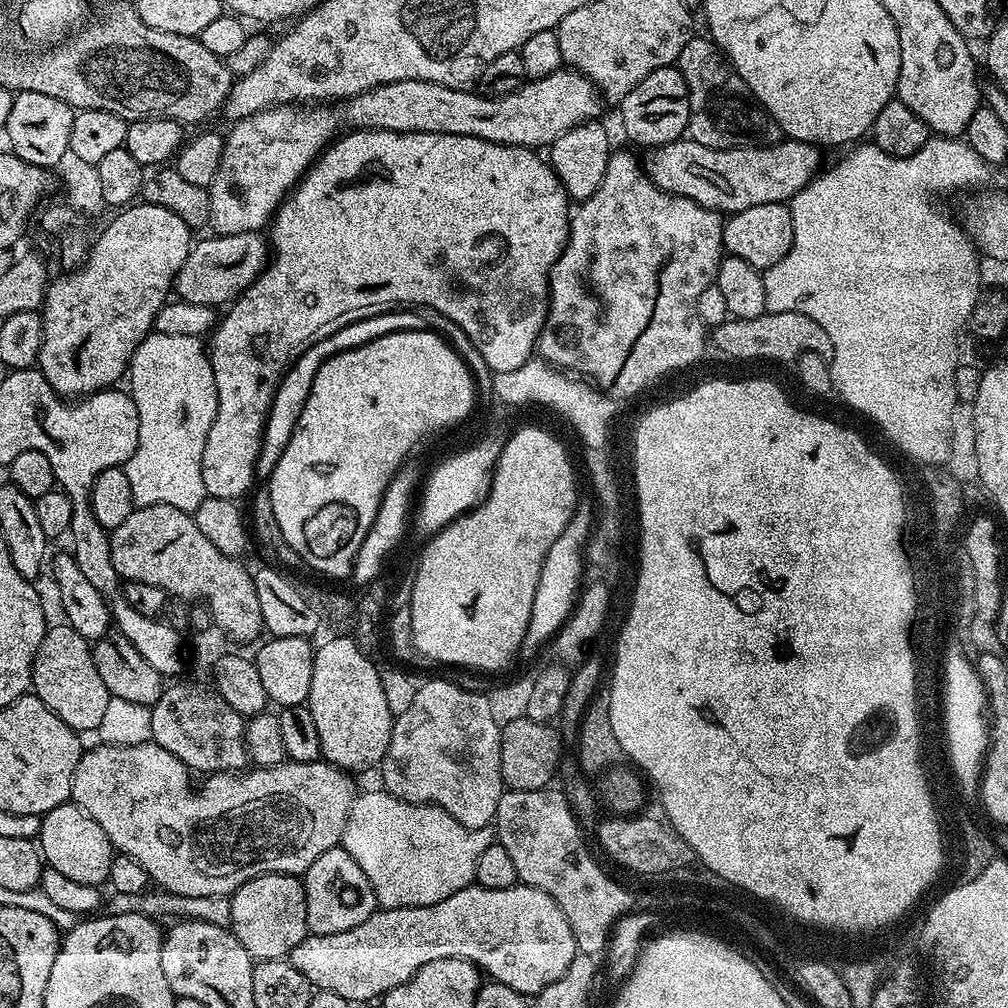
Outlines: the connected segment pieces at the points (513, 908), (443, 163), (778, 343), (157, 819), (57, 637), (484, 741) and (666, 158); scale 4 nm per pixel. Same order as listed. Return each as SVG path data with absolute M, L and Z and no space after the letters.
M517 882L506 890L490 890L479 886L469 886L450 894L450 898L442 898L442 902L434 902L430 906L410 906L409 908L380 908L362 926L354 926L354 930L342 930L342 934L329 936L307 935L290 953L290 962L298 970L298 974L306 974L313 989L327 990L346 998L350 1002L356 1000L379 1001L387 992L402 986L422 966L430 962L438 962L438 958L462 958L480 969L488 972L493 981L510 986L510 990L518 990L524 996L535 997L550 982L558 982L570 962L577 956L574 934L570 930L570 922L566 922L566 914L546 894L528 884Z
M348 130L339 138L332 141L331 145L320 153L315 164L305 172L300 183L288 193L287 198L283 200L280 207L277 208L275 216L270 221L270 229L272 228L272 236L270 235L270 259L267 268L260 271L260 277L246 289L238 299L233 300L228 312L219 317L218 323L210 333L210 355L212 357L212 369L214 370L214 386L218 390L218 414L214 414L214 422L210 426L210 434L206 438L206 446L202 450L202 482L204 483L204 491L207 495L214 498L226 498L227 500L239 501L240 495L251 486L252 480L256 476L256 459L259 456L260 444L263 442L264 425L267 422L267 414L271 408L272 399L275 392L279 388L280 380L283 379L285 372L291 367L294 360L300 357L312 344L314 338L319 337L329 326L335 325L337 322L343 321L345 318L351 317L353 314L363 313L363 308L368 308L371 304L388 304L384 306L423 306L424 308L433 308L442 313L446 318L450 318L458 327L464 331L466 338L470 338L470 342L474 342L474 346L478 346L478 351L482 353L482 358L486 358L486 362L492 367L493 373L505 372L506 370L518 370L518 366L522 366L527 360L533 359L536 352L536 340L540 337L540 331L544 325L544 319L548 316L548 276L552 272L554 262L558 262L558 258L562 254L562 250L568 241L568 229L570 227L570 201L566 190L562 186L562 182L556 177L556 171L552 169L551 163L547 159L539 160L537 153L530 148L522 146L510 146L509 144L499 144L498 142L486 142L482 138L474 138L473 136L463 136L462 134L442 134L441 132L381 132L379 130Z
M765 312L758 318L738 320L729 318L714 330L716 348L724 356L733 356L736 362L756 360L755 362L777 362L776 360L795 361L803 352L813 352L825 358L831 357L834 342L830 342L830 334L814 322L814 318L806 318L806 314L797 312Z
M149 742L147 744L121 744L97 743L97 748L81 751L80 761L74 770L72 783L71 803L77 804L83 812L90 814L102 830L106 830L106 838L110 838L113 849L117 853L134 858L142 870L146 870L149 881L157 889L173 892L176 895L185 895L189 898L206 898L207 896L227 896L237 892L243 884L250 882L250 878L258 878L262 874L286 874L287 876L300 876L318 858L318 854L326 854L326 850L337 847L344 839L344 833L350 824L352 803L356 801L358 787L351 775L343 768L335 768L333 764L321 758L314 762L298 762L293 764L285 762L273 768L257 768L237 772L213 772L203 778L194 778L194 772L183 764L169 750Z
M66 622L59 623L53 628L51 625L45 631L36 657L32 660L31 691L76 733L95 733L106 715L110 699L106 682L102 682L102 677L94 667L90 641L82 638L82 634L78 634L78 630L74 630Z
M428 680L419 685L414 703L406 714L395 717L390 746L378 765L378 773L384 779L383 787L407 804L433 804L446 810L467 828L486 828L496 819L498 802L506 790L502 778L502 754L500 753L501 724L494 722L490 714L488 696L479 696L468 688L459 688L448 680Z
M681 138L661 144L653 152L652 165L646 171L662 191L685 196L721 214L791 201L822 168L817 145L787 138L765 148L711 148Z

